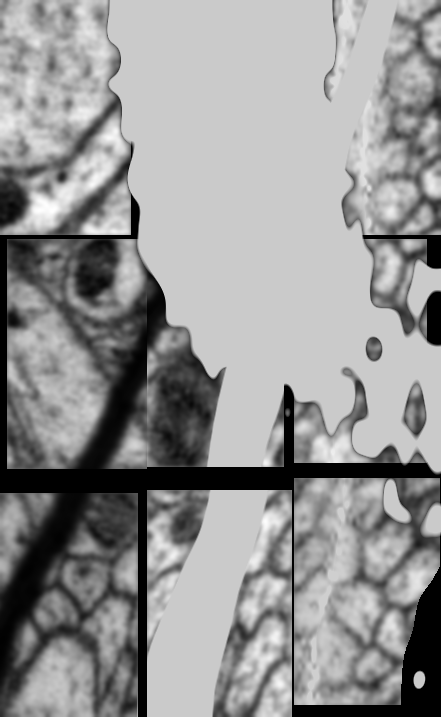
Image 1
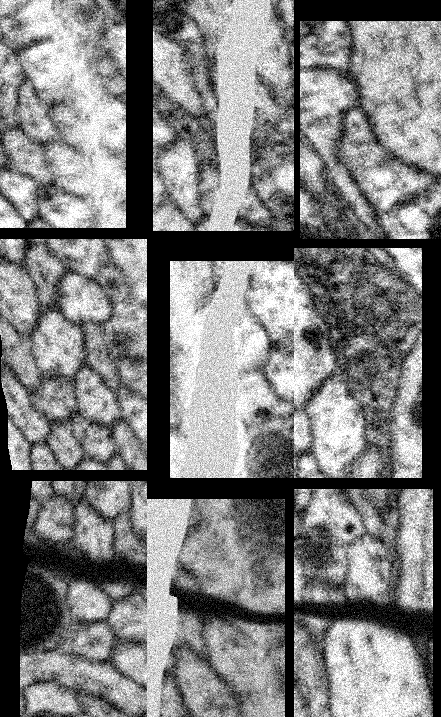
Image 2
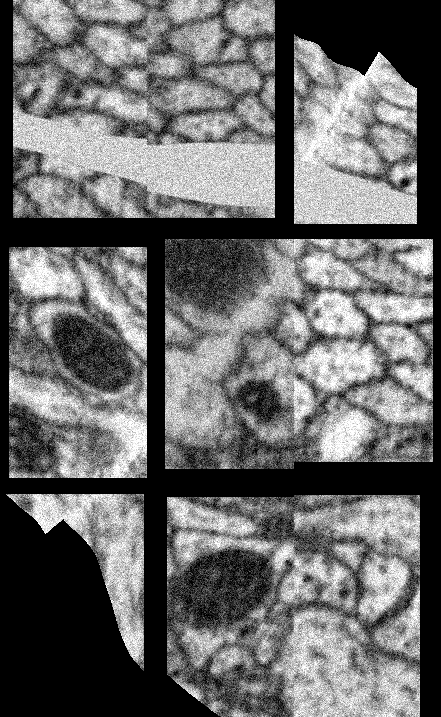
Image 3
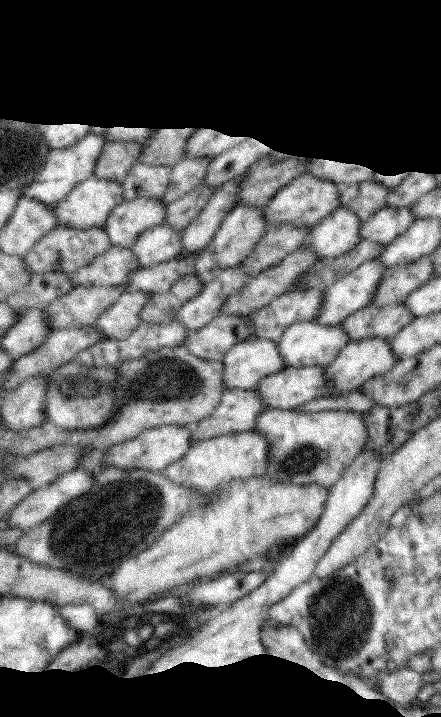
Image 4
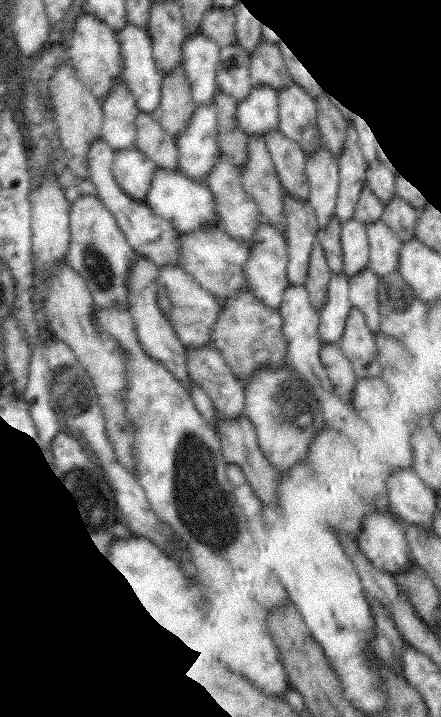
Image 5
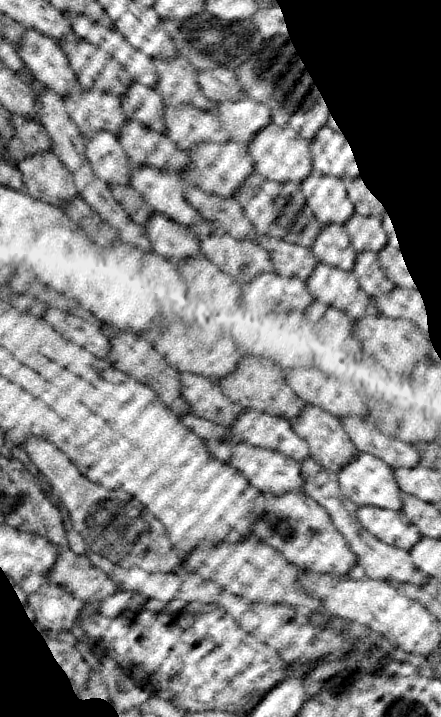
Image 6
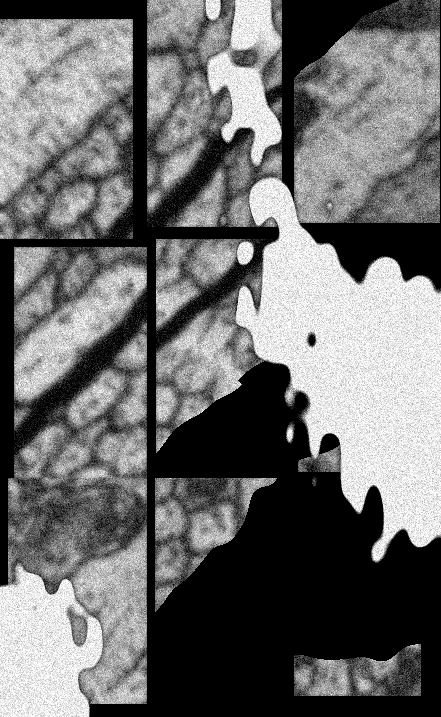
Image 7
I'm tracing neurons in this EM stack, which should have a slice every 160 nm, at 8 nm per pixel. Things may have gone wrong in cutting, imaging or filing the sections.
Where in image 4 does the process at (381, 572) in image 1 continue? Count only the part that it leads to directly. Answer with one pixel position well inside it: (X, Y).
(89, 203)

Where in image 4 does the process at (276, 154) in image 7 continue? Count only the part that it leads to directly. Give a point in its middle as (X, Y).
(337, 235)

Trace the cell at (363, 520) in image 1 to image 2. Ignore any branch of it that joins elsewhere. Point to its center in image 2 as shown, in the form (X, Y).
(96, 540)

